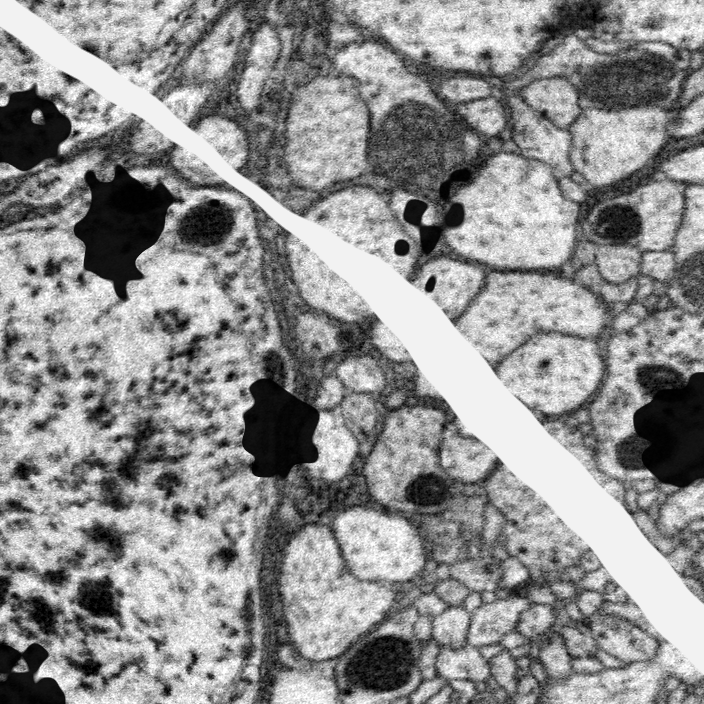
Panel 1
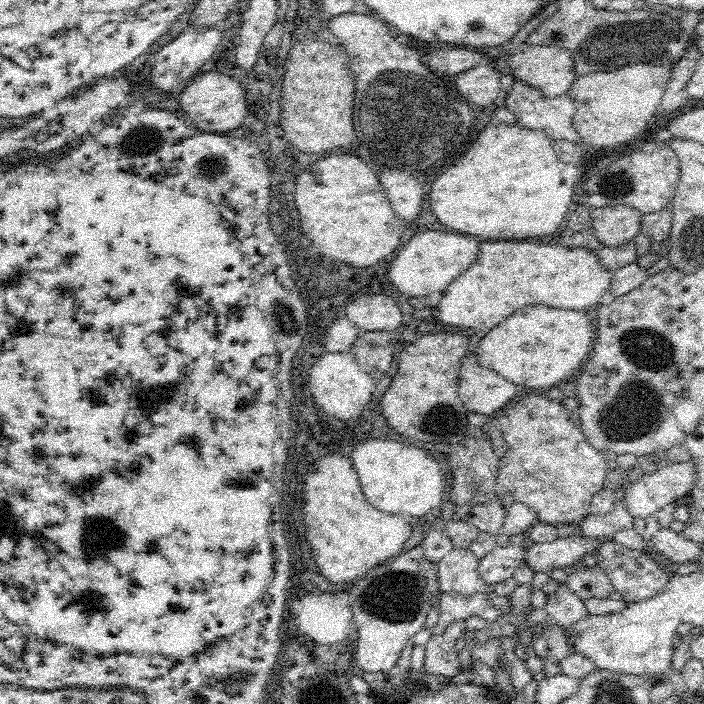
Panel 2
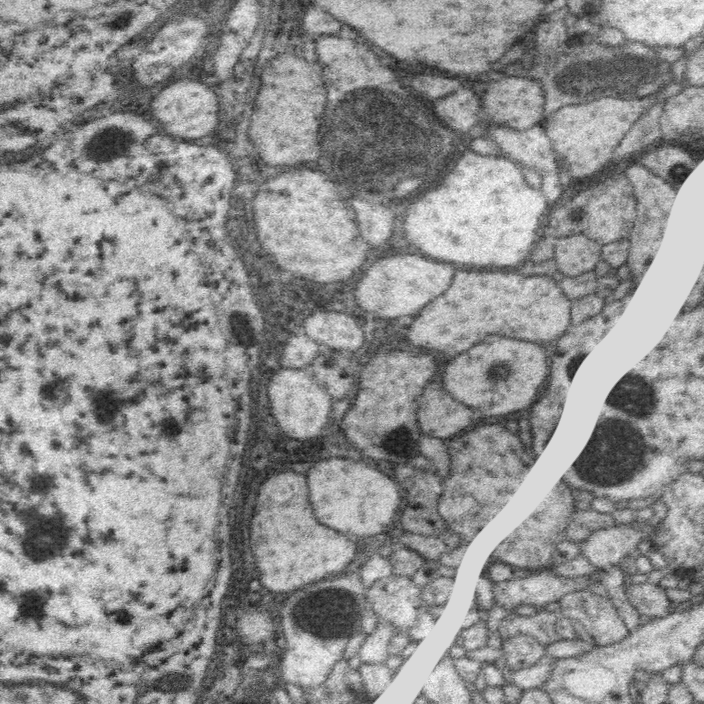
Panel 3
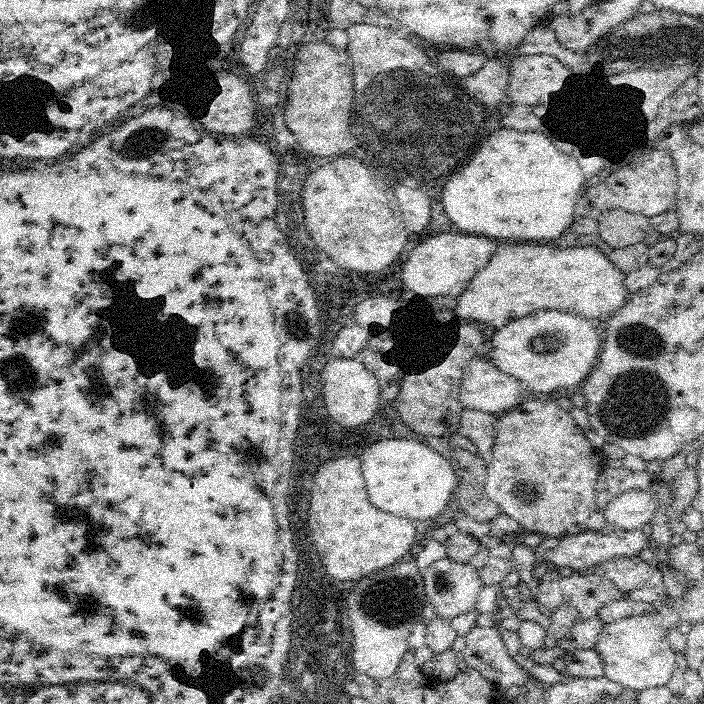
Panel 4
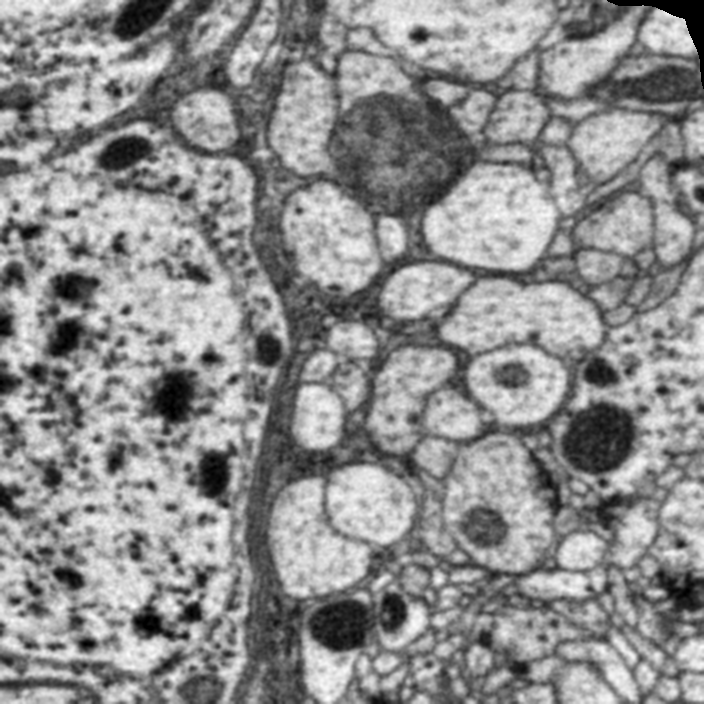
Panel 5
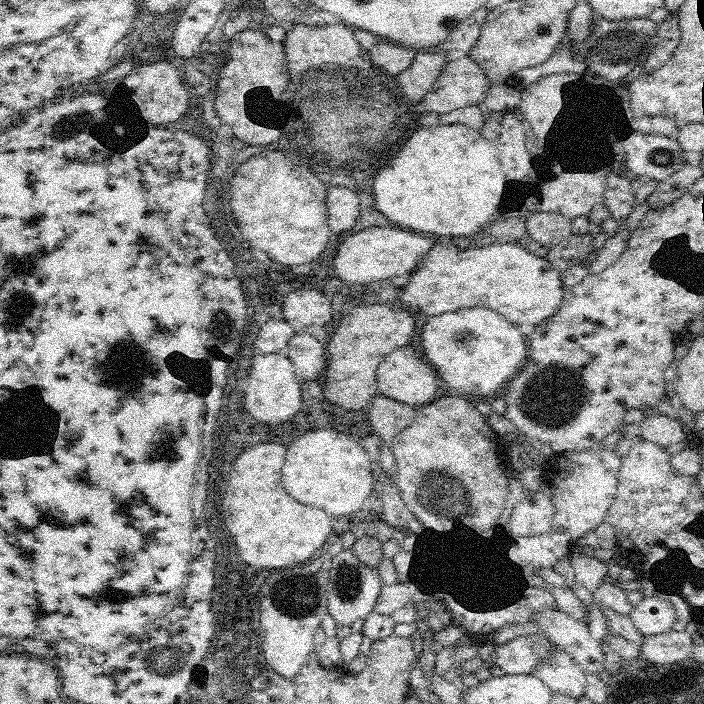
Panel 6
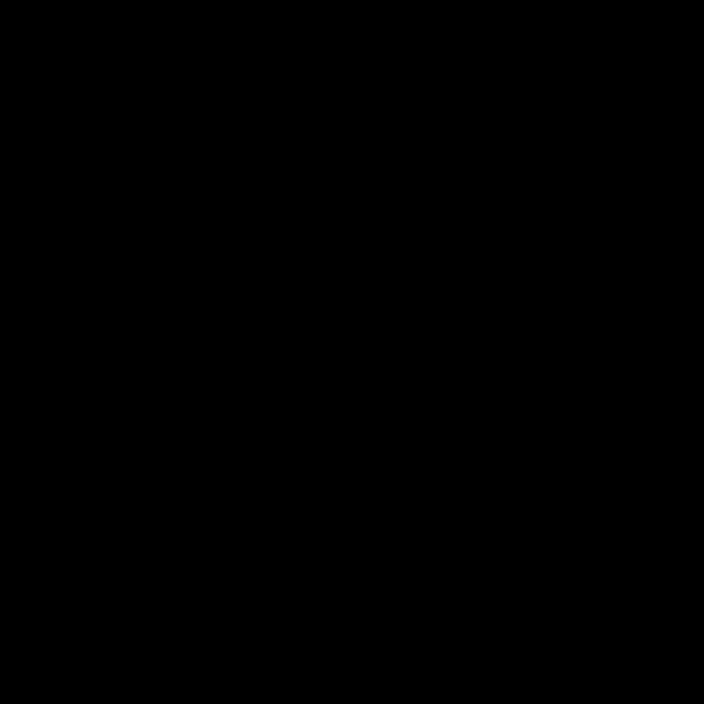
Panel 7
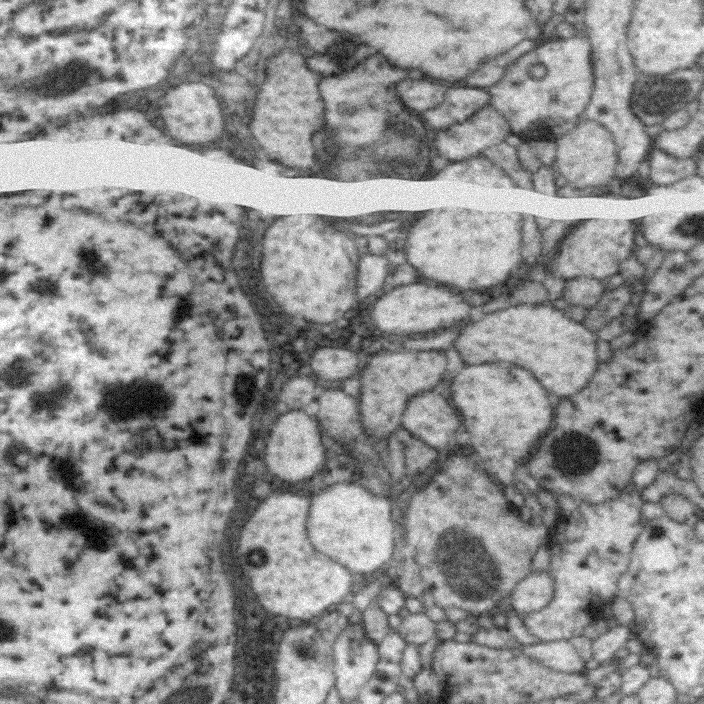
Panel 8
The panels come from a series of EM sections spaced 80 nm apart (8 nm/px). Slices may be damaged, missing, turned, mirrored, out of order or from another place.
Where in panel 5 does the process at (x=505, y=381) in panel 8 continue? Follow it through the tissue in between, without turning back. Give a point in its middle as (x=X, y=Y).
(x=523, y=385)

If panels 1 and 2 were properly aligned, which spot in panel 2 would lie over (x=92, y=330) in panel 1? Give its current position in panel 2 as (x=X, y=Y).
(x=101, y=266)

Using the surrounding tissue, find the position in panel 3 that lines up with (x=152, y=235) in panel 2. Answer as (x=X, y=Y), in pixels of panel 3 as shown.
(x=113, y=237)

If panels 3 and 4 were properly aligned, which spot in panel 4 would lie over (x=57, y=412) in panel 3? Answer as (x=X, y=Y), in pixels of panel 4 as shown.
(x=102, y=410)

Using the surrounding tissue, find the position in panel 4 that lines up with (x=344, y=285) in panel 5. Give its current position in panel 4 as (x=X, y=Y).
(x=373, y=263)

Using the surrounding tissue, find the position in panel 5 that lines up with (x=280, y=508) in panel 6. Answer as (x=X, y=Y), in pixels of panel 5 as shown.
(x=325, y=541)

